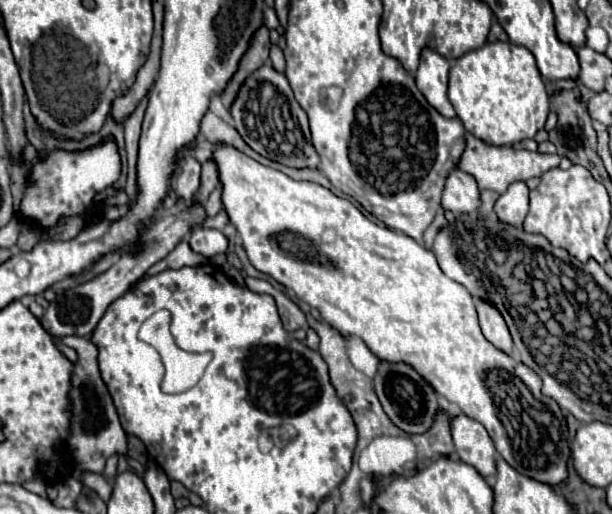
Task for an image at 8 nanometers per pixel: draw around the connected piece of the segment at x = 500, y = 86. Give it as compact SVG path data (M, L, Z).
M487 42L483 48L471 50L453 60L449 72L449 100L463 126L475 138L481 138L481 142L489 142L489 146L511 146L525 138L533 138L539 130L543 130L549 114L549 96L533 54L525 46L509 42Z

